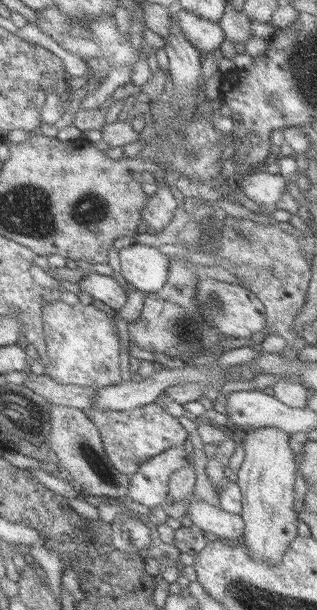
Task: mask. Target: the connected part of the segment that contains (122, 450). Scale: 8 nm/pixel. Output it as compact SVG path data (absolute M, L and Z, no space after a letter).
M152 402L121 412L99 410L94 406L83 409L85 416L97 427L102 447L110 465L125 477L131 477L137 467L159 452L172 446L188 445L188 435L177 419Z

